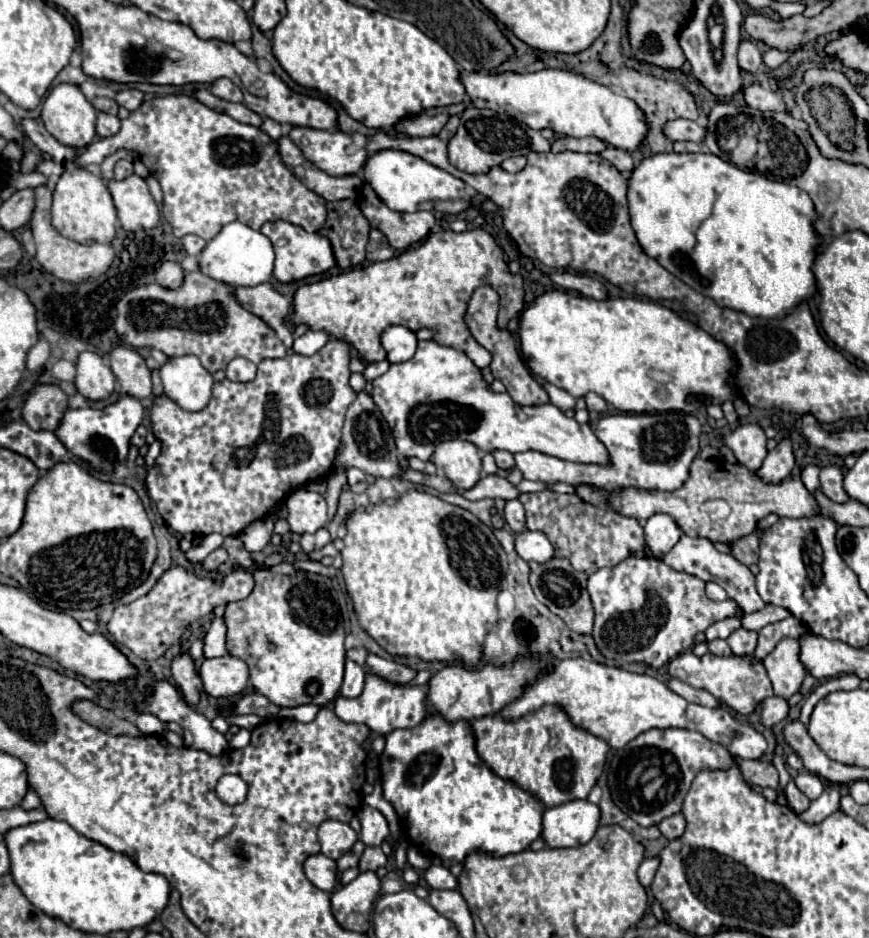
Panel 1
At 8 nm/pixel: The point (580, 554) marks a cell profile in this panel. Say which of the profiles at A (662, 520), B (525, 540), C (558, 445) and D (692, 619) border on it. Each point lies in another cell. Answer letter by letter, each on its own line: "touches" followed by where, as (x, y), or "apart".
A: touches (644, 537)
B: touches (547, 538)
C: apart
D: touches (609, 566)

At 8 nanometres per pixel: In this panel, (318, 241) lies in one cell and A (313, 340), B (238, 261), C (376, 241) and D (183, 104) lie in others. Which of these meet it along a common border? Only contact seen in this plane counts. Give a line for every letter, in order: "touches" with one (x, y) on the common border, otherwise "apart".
A: apart
B: touches (273, 249)
C: apart
D: touches (290, 223)

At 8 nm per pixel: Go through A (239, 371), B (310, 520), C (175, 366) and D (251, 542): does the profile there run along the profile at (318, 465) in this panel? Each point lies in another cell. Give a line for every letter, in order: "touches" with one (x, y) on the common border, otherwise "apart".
A: touches (244, 382)
B: touches (292, 492)
C: touches (187, 409)
D: touches (253, 523)

